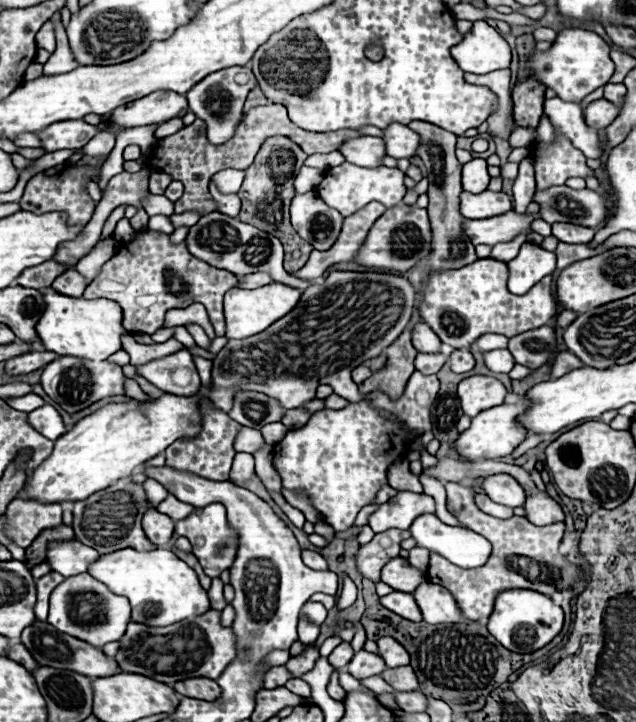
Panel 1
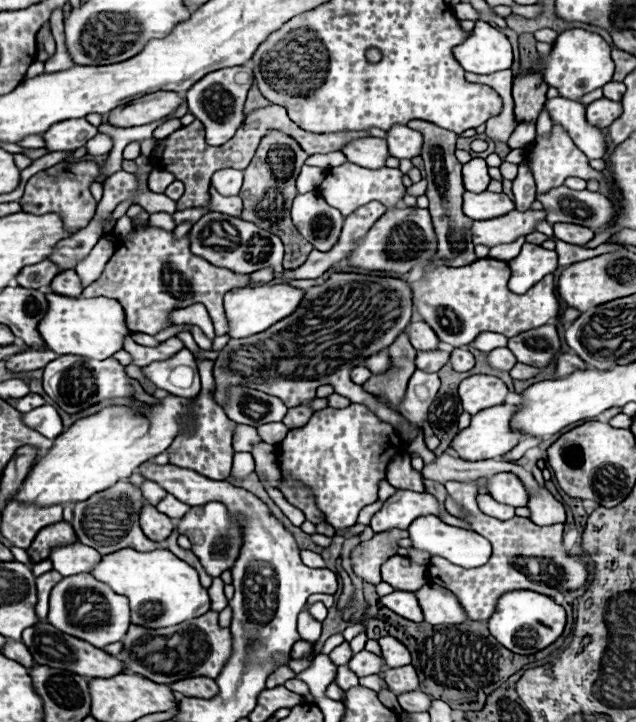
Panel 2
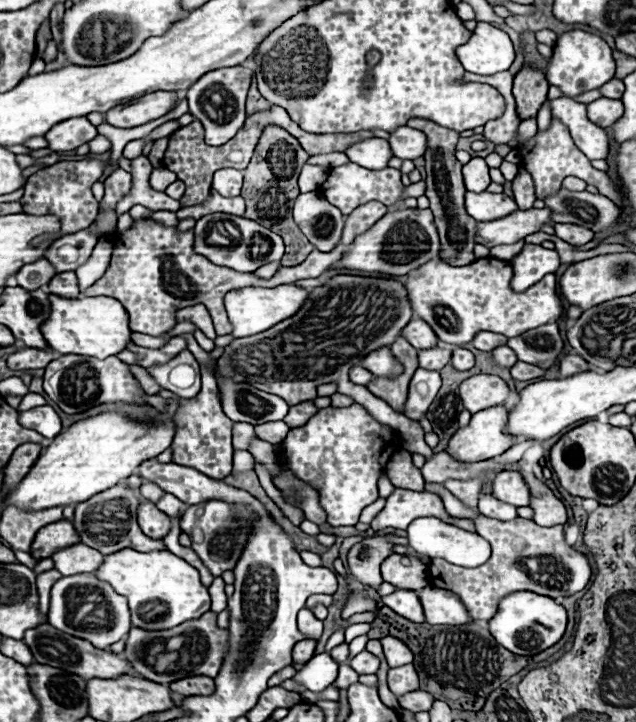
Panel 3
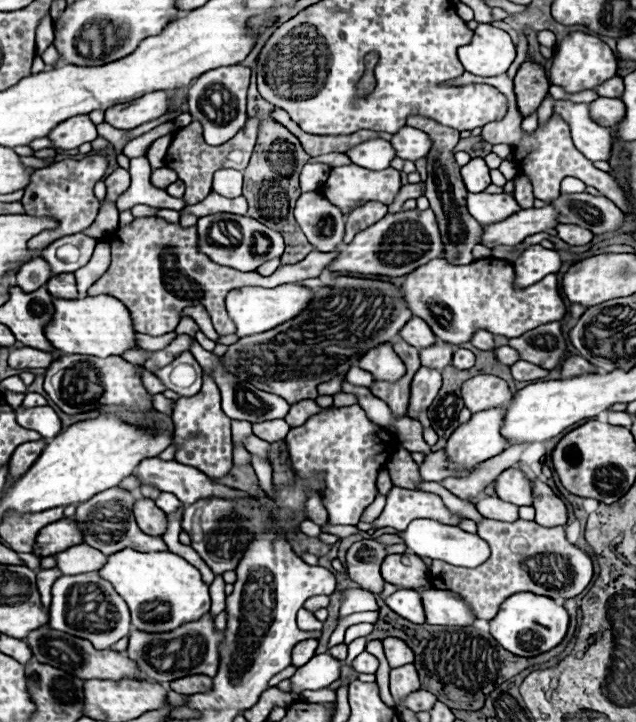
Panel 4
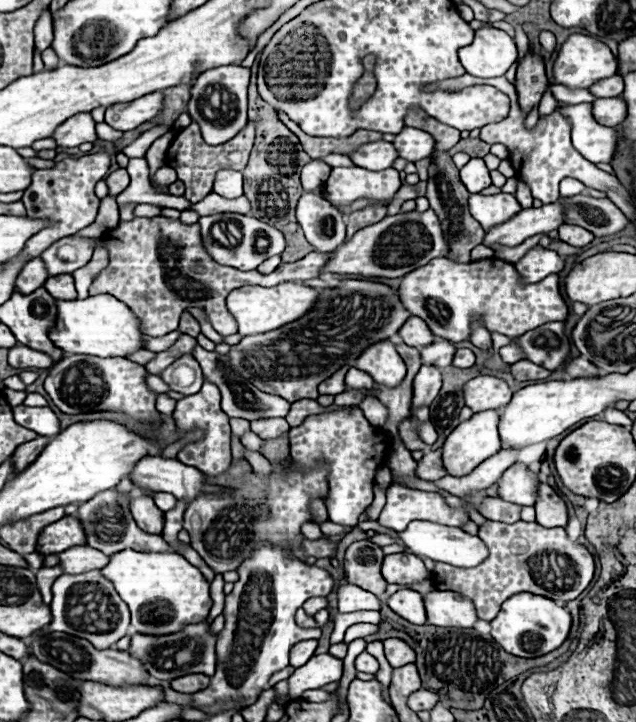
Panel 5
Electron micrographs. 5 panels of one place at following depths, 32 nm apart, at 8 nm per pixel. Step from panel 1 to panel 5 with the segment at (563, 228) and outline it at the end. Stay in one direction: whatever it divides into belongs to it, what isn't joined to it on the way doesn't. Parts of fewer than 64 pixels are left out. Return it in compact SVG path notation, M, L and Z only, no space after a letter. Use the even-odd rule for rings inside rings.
M562 224L560 228L558 228L558 232L560 232L560 240L562 242L566 242L566 244L570 244L570 246L586 246L586 244L590 244L592 240L594 240L594 234L592 232L588 232L588 230L584 230L584 228L580 228L580 226L568 226L568 224Z

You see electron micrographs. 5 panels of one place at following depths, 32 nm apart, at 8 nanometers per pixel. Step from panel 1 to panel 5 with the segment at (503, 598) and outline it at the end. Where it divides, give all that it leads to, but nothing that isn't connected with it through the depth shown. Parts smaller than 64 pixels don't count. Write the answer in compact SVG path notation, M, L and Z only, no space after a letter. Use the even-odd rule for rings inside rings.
M520 592L508 598L502 604L502 610L498 612L498 616L490 622L494 640L504 650L520 658L538 658L556 650L566 640L570 632L570 624L572 624L572 618L564 606L558 606L550 598L536 596L530 592Z

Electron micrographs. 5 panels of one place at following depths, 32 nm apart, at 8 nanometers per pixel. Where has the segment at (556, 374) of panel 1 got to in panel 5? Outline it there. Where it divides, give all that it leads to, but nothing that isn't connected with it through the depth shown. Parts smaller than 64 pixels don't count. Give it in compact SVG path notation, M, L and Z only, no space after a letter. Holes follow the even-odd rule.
M570 358L564 364L564 374L568 378L584 378L584 376L600 376L600 370L596 366L592 366L592 362L588 362L584 358Z

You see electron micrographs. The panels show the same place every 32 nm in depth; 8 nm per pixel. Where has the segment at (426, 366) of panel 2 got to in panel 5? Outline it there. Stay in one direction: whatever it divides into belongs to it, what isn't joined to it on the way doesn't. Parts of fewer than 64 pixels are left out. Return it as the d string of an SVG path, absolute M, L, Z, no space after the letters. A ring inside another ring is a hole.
M436 338L432 342L432 346L426 346L424 350L420 350L422 354L422 364L426 366L436 366L436 368L446 368L452 364L452 358L454 358L454 344L442 340L442 338Z

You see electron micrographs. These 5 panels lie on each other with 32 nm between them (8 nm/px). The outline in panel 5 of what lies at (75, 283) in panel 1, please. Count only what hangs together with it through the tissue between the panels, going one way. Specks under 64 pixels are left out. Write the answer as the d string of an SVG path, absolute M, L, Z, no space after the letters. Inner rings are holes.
M58 274L56 278L48 278L44 288L56 298L56 300L74 300L76 288L72 274Z

